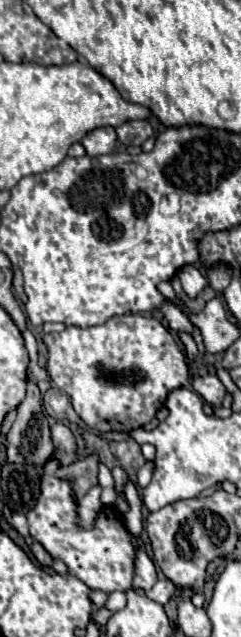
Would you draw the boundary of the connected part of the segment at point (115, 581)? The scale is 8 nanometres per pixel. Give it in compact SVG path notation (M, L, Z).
M47 461L45 463L45 471L43 471L43 479L41 479L41 497L37 501L37 505L27 513L29 519L29 527L31 527L31 537L35 541L39 541L55 559L61 559L67 567L69 573L73 573L75 577L79 577L85 585L89 585L91 589L101 589L105 593L113 593L113 591L129 591L131 589L131 577L133 577L133 557L135 557L135 539L131 537L131 533L125 529L123 521L115 517L115 509L107 507L99 513L95 527L91 531L83 531L77 527L77 505L71 497L71 485L69 481L61 481L55 477L55 469L57 469L57 461Z

